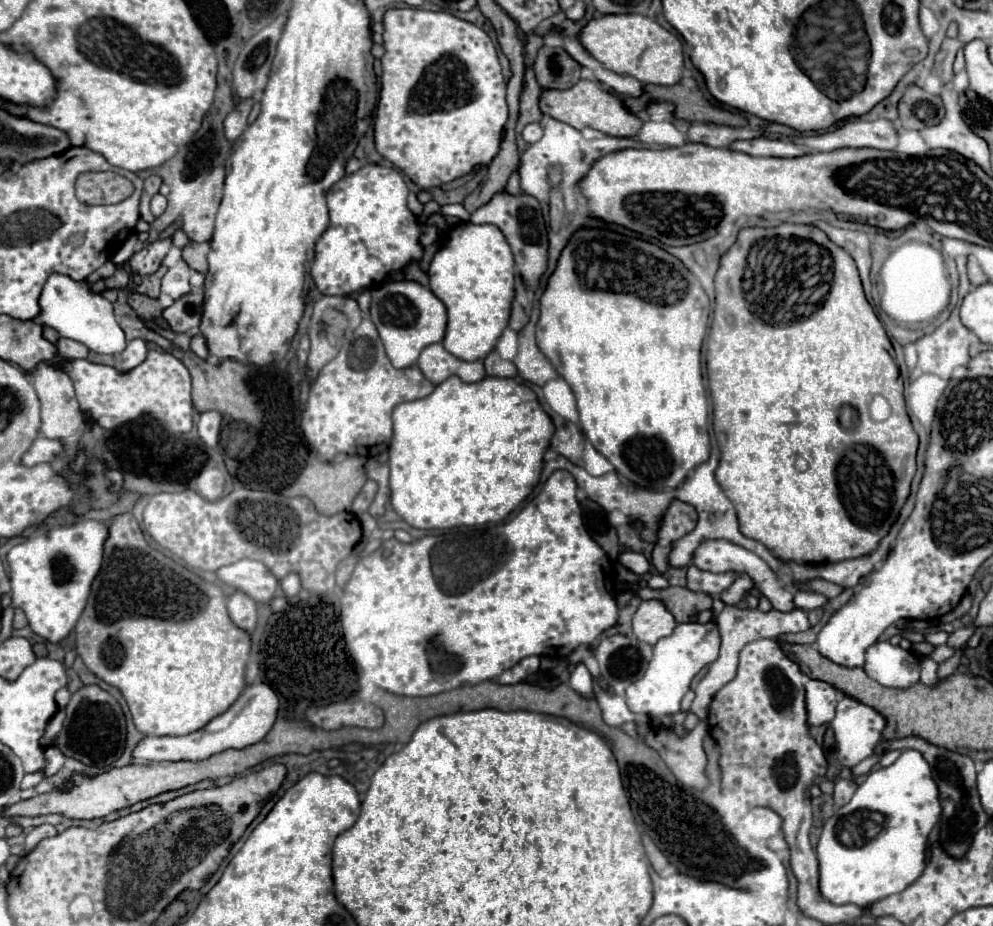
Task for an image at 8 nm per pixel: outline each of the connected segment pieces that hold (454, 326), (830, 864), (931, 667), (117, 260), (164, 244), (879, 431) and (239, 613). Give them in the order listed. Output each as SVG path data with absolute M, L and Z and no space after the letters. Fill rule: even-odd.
M462 222L450 234L446 246L442 246L428 268L430 290L444 302L448 310L448 326L442 346L460 360L482 360L486 352L492 352L502 330L508 326L510 304L514 298L514 256L504 234L492 224Z
M904 750L900 758L886 766L872 770L866 780L858 786L852 800L842 806L832 818L822 826L822 834L818 840L818 862L820 862L820 892L832 904L856 904L870 906L872 902L900 894L912 882L916 882L926 868L926 844L928 834L934 828L942 814L938 786L932 780L930 766L918 750ZM866 824L874 824L874 834L866 828Z
M924 658L920 666L920 682L926 686L936 686L938 684L938 664L932 658Z
M134 232L134 234L132 234L132 236L122 244L122 248L114 254L114 258L112 258L112 260L114 260L114 264L118 264L118 266L120 266L122 262L126 262L126 260L136 252L136 242L138 242L138 234Z
M156 240L152 244L148 244L146 248L142 248L140 252L136 252L132 258L130 258L130 268L132 272L140 274L140 276L148 276L148 274L154 274L160 264L162 264L162 258L166 256L170 248L170 240Z
M780 224L776 228L744 228L738 240L722 256L716 272L716 310L708 336L706 354L702 360L703 375L714 417L714 434L720 446L720 464L716 468L716 482L726 498L734 504L740 532L746 538L762 542L772 556L796 564L836 564L850 558L872 554L880 540L890 532L892 524L910 494L910 482L916 472L918 436L910 424L904 402L904 388L898 366L894 362L894 348L868 304L858 268L848 252L838 248L816 226Z
M236 590L228 598L228 614L238 628L242 628L246 632L254 630L254 626L256 626L256 602L246 592Z

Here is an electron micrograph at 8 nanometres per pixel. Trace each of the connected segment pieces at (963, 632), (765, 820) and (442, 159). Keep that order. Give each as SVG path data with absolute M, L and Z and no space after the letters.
M958 628L958 630L954 630L948 636L946 646L950 646L950 648L962 648L968 642L968 638L972 636L972 632L974 632L974 628Z
M752 808L744 820L744 830L756 840L768 840L782 832L782 818L772 808Z
M410 6L388 8L382 24L386 52L380 58L380 100L374 118L376 150L422 190L458 180L470 174L476 166L488 166L500 152L502 130L508 120L506 80L490 36L482 28L448 12Z

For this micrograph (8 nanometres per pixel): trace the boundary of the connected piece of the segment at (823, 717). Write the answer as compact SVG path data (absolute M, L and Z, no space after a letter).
M808 678L806 682L806 710L808 710L808 726L820 726L834 718L834 708L842 692L822 680Z

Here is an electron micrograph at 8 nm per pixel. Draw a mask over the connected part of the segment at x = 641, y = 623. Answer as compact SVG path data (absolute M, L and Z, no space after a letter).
M642 600L634 618L632 628L638 640L646 644L656 644L660 638L668 636L676 626L674 616L670 616L668 608L660 600Z

